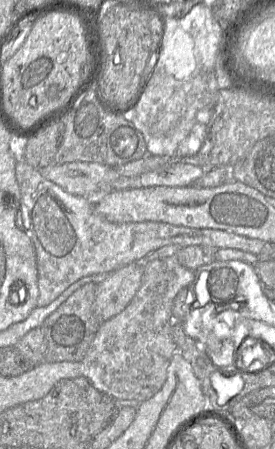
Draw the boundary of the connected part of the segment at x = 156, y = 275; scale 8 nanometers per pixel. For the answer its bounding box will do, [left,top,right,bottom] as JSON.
[82,256,195,402]

